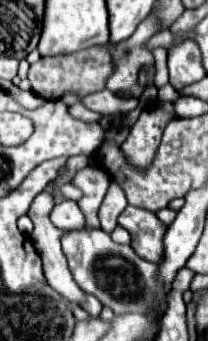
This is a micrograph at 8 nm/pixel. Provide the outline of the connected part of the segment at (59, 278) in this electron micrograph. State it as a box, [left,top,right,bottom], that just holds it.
[28,193,102,315]

